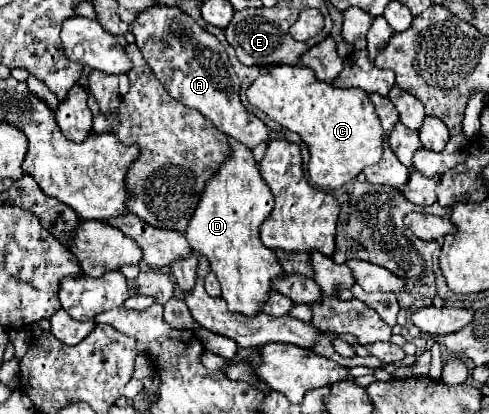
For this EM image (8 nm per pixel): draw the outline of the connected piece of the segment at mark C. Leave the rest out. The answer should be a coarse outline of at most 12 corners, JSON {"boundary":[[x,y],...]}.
{"boundary":[[306,66],[256,78],[248,102],[298,132],[310,180],[340,188],[382,158],[368,94]]}

